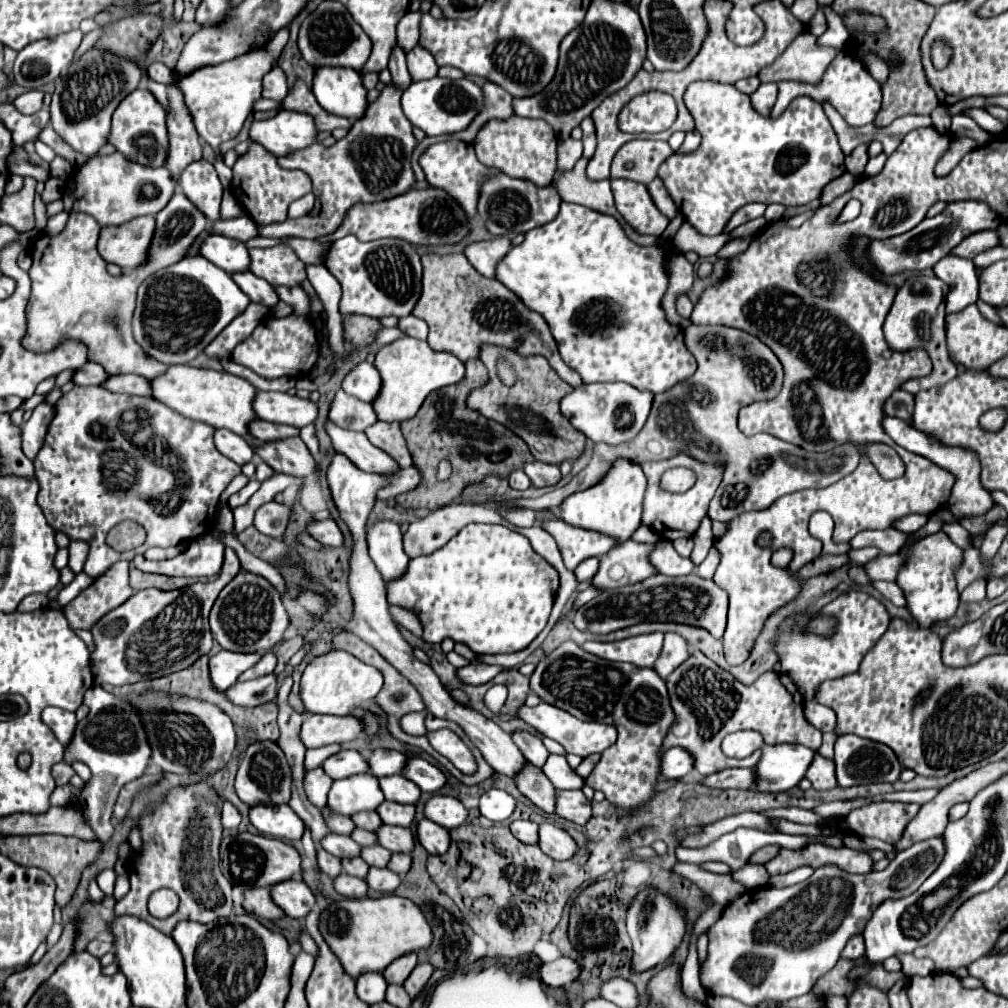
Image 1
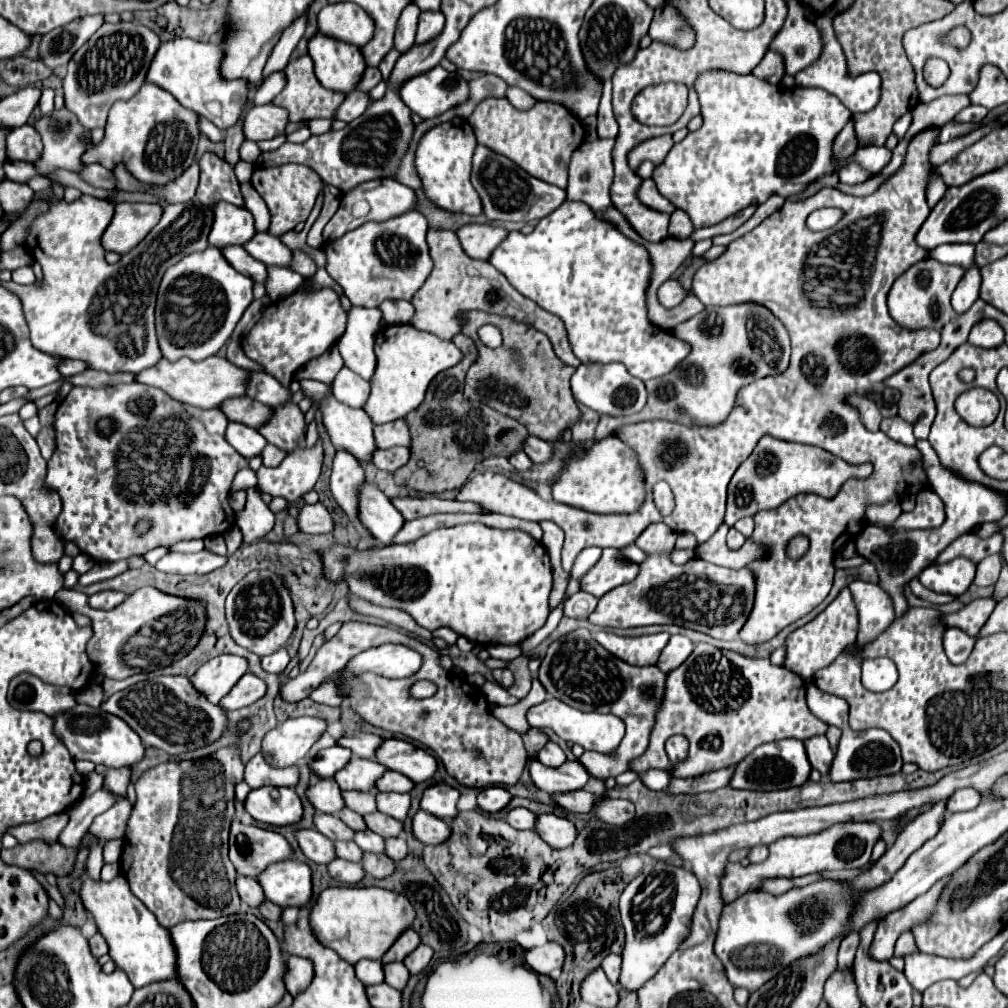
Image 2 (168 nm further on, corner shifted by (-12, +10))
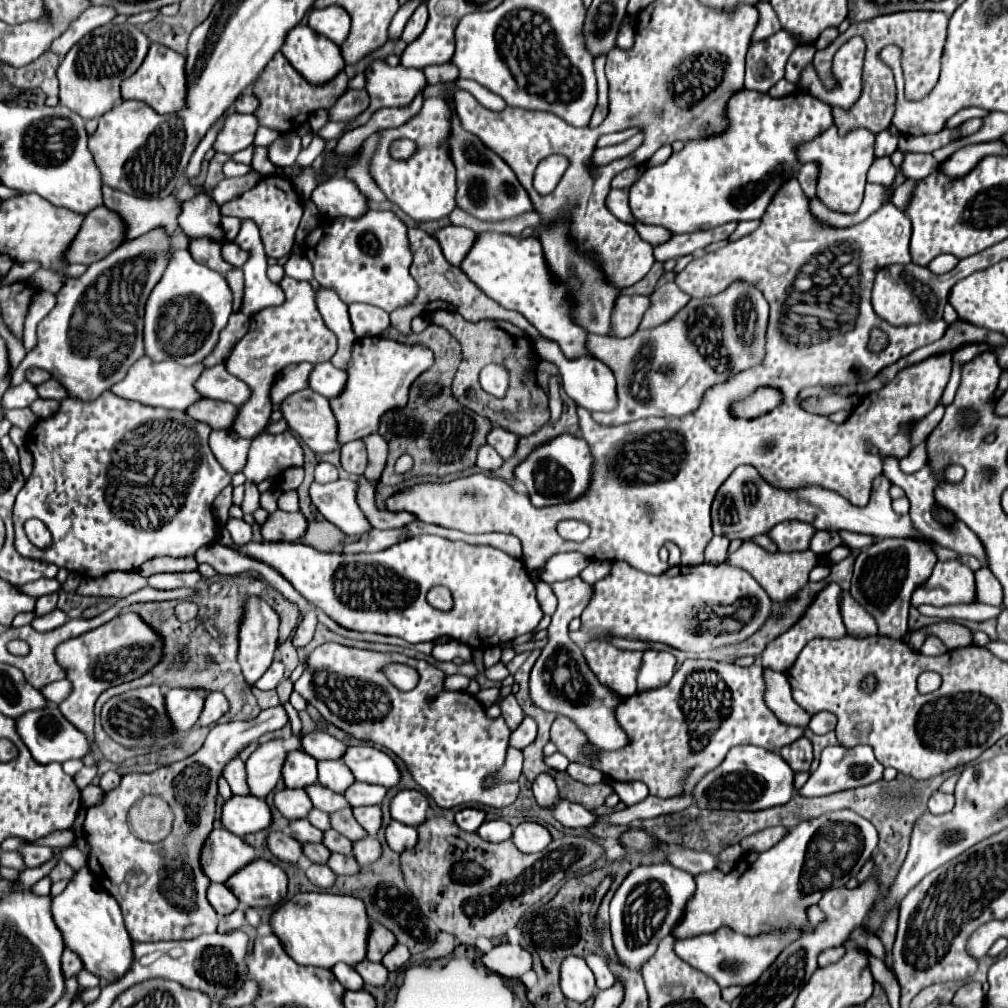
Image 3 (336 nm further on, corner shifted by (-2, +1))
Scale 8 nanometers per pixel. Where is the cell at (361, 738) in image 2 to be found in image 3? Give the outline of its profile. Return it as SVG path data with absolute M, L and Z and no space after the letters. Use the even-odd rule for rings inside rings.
M314 730L302 736L302 750L316 760L340 760L340 754L342 750L346 750L346 744L326 732Z

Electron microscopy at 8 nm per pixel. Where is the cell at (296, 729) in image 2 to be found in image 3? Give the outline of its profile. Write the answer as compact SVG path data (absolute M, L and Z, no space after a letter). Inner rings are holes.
M270 740L256 748L256 752L246 760L246 782L252 796L266 798L274 790L284 760L286 748L282 740Z

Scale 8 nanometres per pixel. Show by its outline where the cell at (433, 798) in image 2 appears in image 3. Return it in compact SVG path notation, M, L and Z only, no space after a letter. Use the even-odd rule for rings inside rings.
M400 790L390 800L390 816L396 822L406 826L418 826L418 822L426 820L428 800L418 790Z

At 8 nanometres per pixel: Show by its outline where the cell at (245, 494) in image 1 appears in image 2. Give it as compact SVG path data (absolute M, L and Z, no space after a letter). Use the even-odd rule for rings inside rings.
M250 487L246 493L248 493L246 507L238 513L236 525L240 527L240 531L244 535L244 543L252 543L252 541L262 539L266 533L272 531L274 513L262 501L260 487Z

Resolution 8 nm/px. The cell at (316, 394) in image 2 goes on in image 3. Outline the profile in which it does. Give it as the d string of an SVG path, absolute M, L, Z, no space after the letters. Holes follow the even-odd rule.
M306 388L306 390L294 392L292 396L288 396L282 402L280 410L290 430L300 434L300 438L316 454L342 448L342 444L338 444L336 440L338 428L334 422L334 414L324 396L314 394Z

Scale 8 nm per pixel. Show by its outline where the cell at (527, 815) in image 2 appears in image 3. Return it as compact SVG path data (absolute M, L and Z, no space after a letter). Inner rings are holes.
M488 820L476 832L482 836L482 840L488 840L488 842L504 842L504 840L510 838L512 826L508 822L504 822L504 820Z

